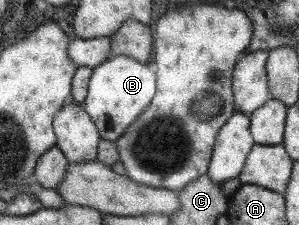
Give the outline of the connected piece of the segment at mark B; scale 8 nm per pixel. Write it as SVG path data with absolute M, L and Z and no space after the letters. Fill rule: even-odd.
M117 55L93 69L88 96L82 107L90 114L91 120L94 120L101 138L116 141L150 107L153 94L155 94L155 72L134 57Z

